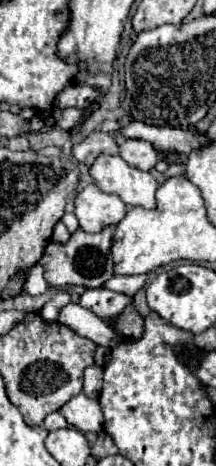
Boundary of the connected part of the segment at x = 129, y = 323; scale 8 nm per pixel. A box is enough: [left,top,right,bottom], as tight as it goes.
[116,306,144,340]

